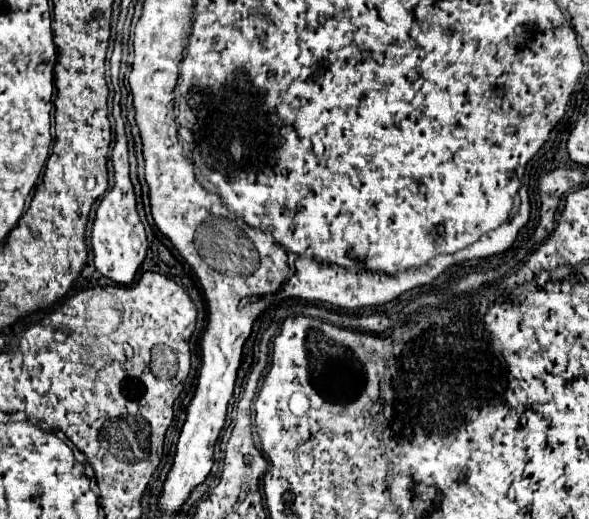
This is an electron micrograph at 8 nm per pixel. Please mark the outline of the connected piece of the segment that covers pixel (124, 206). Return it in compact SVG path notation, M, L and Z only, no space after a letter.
M120 39L116 40L115 50L111 56L110 75L113 85L113 110L112 115L115 120L115 148L113 148L113 170L115 170L115 186L111 192L107 192L95 212L95 220L93 220L93 228L91 228L91 246L93 246L93 254L95 254L95 268L111 278L117 284L131 284L141 262L145 260L147 254L147 236L145 236L145 228L139 220L137 214L137 204L135 204L135 192L133 192L133 184L129 178L129 154L128 140L125 134L124 120L121 111L121 91L119 86L119 72L122 59L122 44Z

